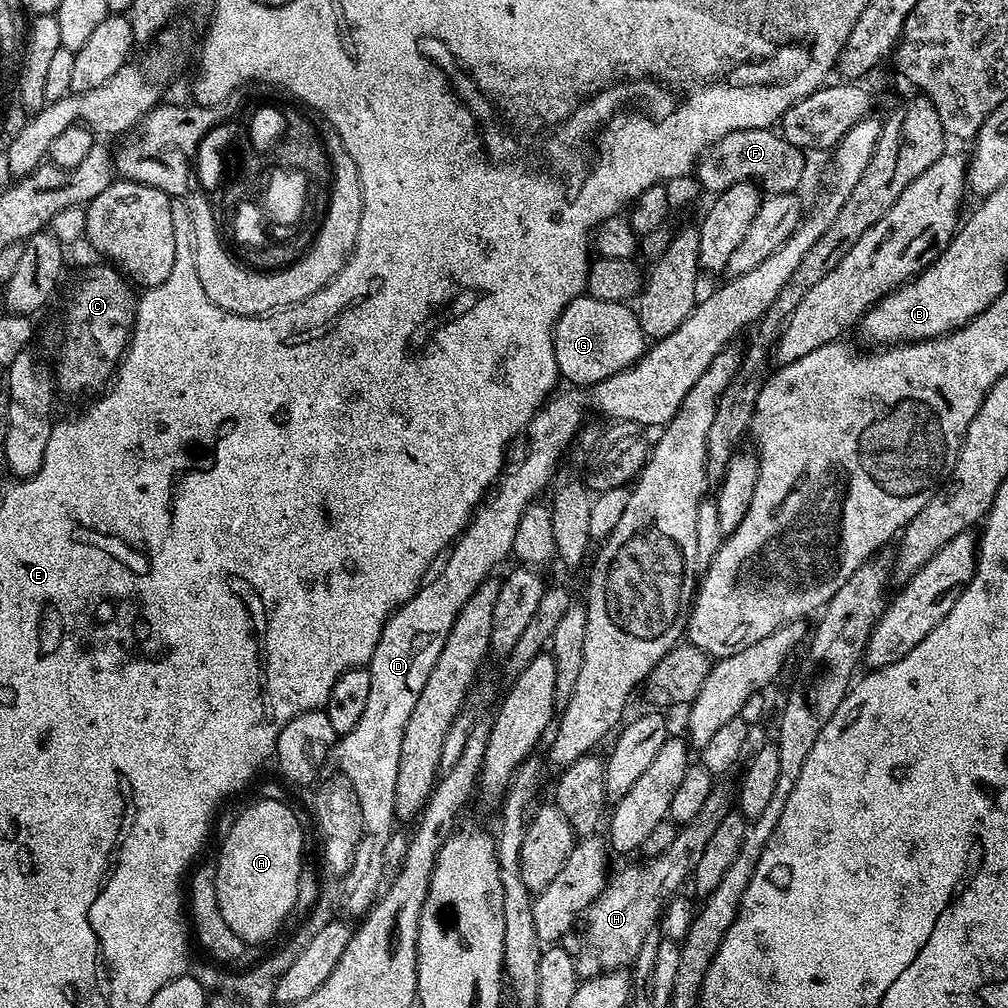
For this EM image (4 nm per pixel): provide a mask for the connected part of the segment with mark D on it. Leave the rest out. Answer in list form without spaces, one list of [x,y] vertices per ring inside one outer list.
[[[570,391],[574,392],[553,395],[533,414],[526,429],[528,441],[524,444],[524,457],[513,464],[511,461],[496,483],[484,493],[472,519],[451,545],[444,569],[421,584],[419,590],[388,617],[378,646],[366,665],[370,673],[366,711],[350,734],[337,739],[331,754],[334,764],[336,760],[335,771],[350,778],[354,784],[362,810],[361,840],[354,854],[352,869],[339,890],[338,908],[341,913],[345,912],[345,917],[363,917],[376,903],[385,883],[384,855],[396,820],[394,785],[398,782],[402,734],[406,734],[410,710],[414,710],[418,694],[422,694],[422,686],[426,686],[426,678],[430,678],[430,670],[434,670],[434,662],[438,662],[438,654],[442,654],[446,634],[450,634],[450,626],[454,626],[458,610],[466,606],[466,598],[470,598],[470,594],[474,594],[474,590],[478,590],[478,586],[495,573],[492,571],[504,559],[512,556],[514,534],[518,531],[518,522],[522,522],[522,514],[539,497],[536,495],[551,485],[561,467],[560,459],[565,459],[577,432],[585,423],[584,400],[579,391]]]

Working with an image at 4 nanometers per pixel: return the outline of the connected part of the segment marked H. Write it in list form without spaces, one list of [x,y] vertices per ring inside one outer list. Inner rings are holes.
[[[720,786],[713,787],[710,798],[688,824],[677,831],[674,842],[662,850],[662,854],[641,859],[641,864],[632,864],[609,879],[599,898],[592,903],[586,913],[588,920],[588,944],[592,947],[592,956],[596,959],[597,969],[624,970],[636,960],[646,934],[650,934],[661,921],[665,904],[681,891],[684,879],[695,873],[698,861],[702,859],[702,850],[710,842],[714,830],[718,830],[722,818],[734,811],[734,796]]]

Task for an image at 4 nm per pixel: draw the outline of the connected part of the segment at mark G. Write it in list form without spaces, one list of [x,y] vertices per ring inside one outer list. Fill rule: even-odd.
[[[587,294],[576,296],[564,307],[552,335],[556,370],[563,379],[574,383],[571,385],[590,388],[644,356],[648,337],[641,328],[639,315],[628,307],[623,301],[606,302]]]

